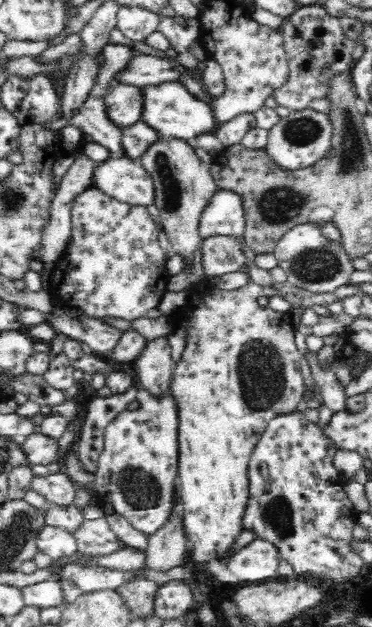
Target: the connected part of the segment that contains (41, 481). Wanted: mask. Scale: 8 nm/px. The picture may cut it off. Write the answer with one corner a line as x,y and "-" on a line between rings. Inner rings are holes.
65,473
52,474
46,478
35,476
31,488
43,495
47,502
57,505
72,505
76,498
77,486

